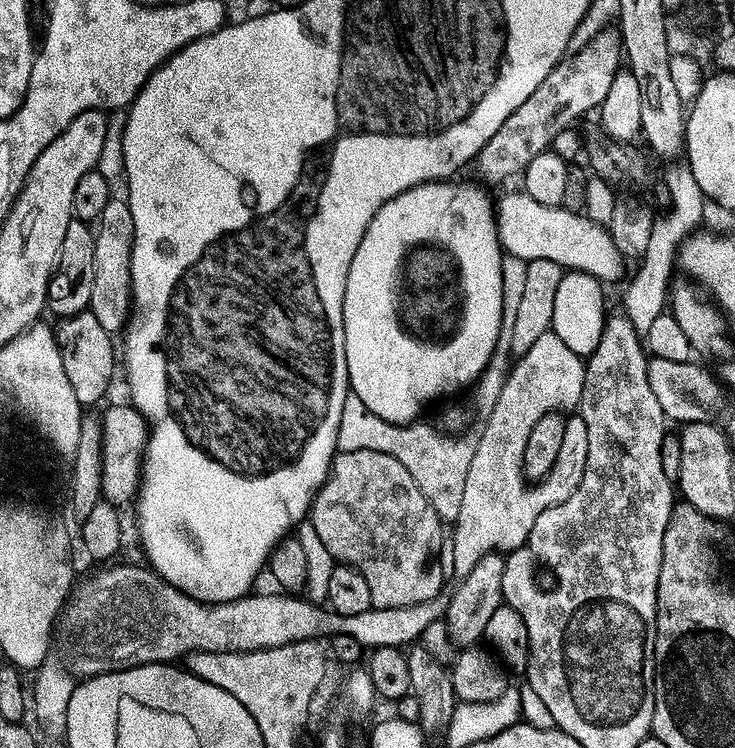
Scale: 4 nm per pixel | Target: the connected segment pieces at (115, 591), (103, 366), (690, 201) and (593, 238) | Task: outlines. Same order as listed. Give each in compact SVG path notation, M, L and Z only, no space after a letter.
M120 564L100 572L89 584L79 585L70 604L72 617L68 620L68 660L77 677L101 676L107 672L121 672L143 664L172 664L183 661L191 652L253 652L263 648L277 648L303 640L319 641L320 636L331 638L350 634L366 650L390 646L403 649L421 639L426 626L441 619L448 610L448 596L441 594L421 604L407 604L397 608L367 608L362 614L343 616L327 606L296 594L255 596L249 594L225 604L203 604L200 600L181 592L175 583L167 584L151 567L139 568L136 564Z
M90 311L79 312L73 316L65 316L59 321L60 325L55 325L56 345L62 354L62 366L66 369L66 378L70 381L70 387L74 389L74 398L78 398L78 402L82 406L88 404L101 403L107 394L107 387L113 376L118 372L118 348L112 345L114 340L113 333L102 330L102 326L98 323L98 318L94 318L94 314Z
M680 162L677 168L672 168L664 176L664 184L668 187L668 200L672 208L657 215L652 221L650 230L650 242L646 245L646 254L643 260L639 261L636 277L628 284L624 292L624 308L622 314L632 323L632 329L638 334L650 330L654 318L666 310L667 294L670 290L670 279L668 271L674 268L680 245L693 232L701 227L700 219L704 216L704 204L706 197L698 186L694 174L688 168L687 163Z
M523 190L508 192L500 201L497 199L494 204L494 219L496 237L500 240L500 247L509 256L517 256L524 261L550 259L563 270L585 272L601 282L618 279L626 267L626 261L614 246L612 235L609 234L605 225L596 224L588 216L571 212L563 206L534 202L534 198L530 198Z

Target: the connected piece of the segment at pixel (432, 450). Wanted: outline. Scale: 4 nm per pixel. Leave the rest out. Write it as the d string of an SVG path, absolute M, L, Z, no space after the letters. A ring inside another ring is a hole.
M350 394L342 406L336 447L342 452L378 450L382 454L398 458L398 462L402 462L402 466L410 470L414 482L418 482L418 490L426 494L430 506L434 506L441 521L455 522L458 510L462 510L462 490L466 490L466 474L470 470L470 462L474 462L474 450L478 450L480 428L469 427L456 435L445 434L443 431L435 432L430 425L420 423L413 422L407 425L386 422L369 410L362 398Z

